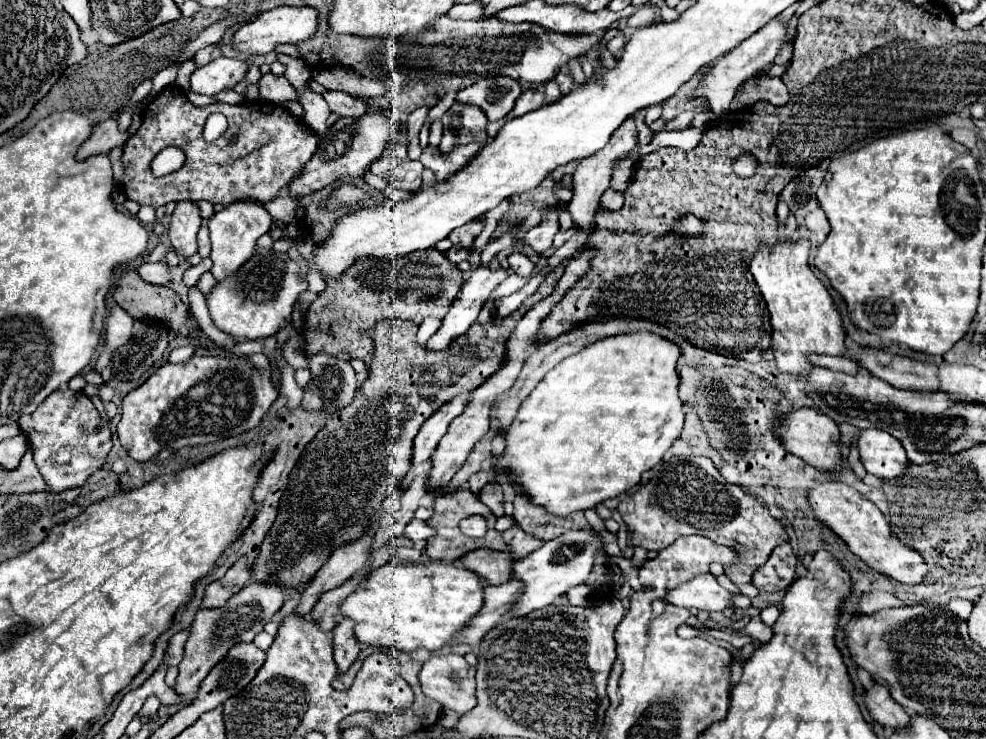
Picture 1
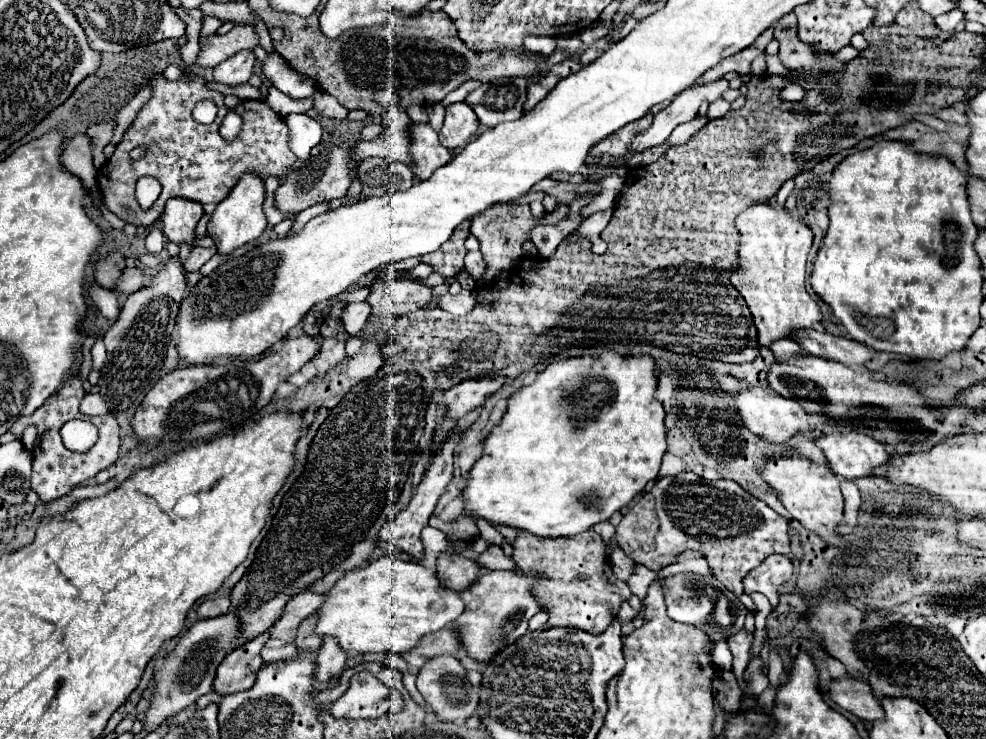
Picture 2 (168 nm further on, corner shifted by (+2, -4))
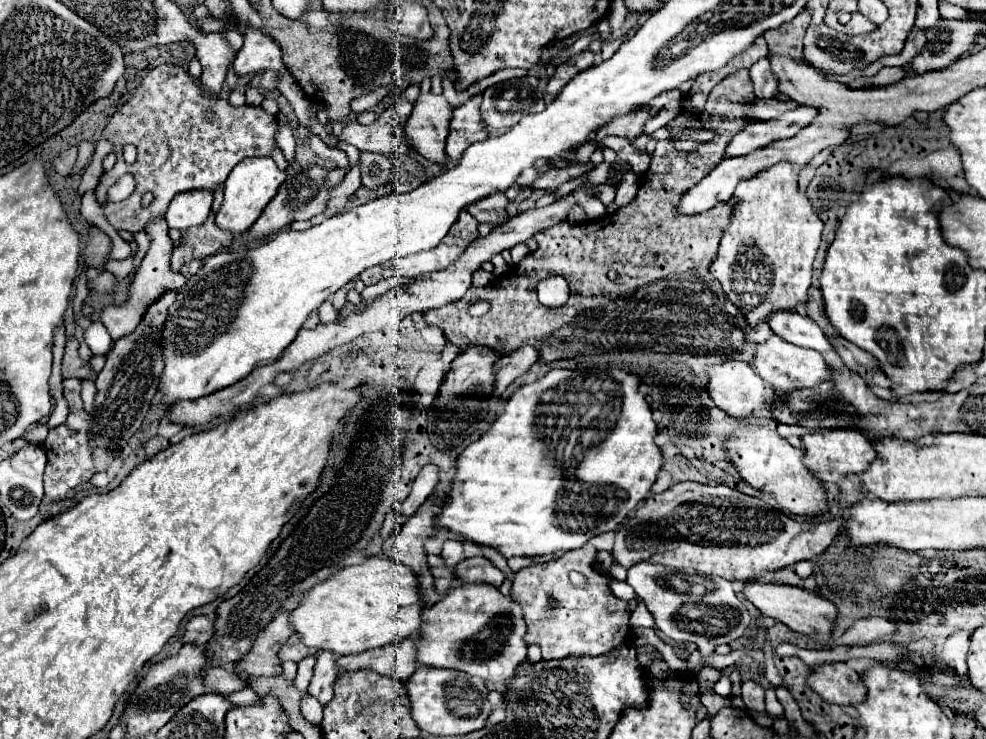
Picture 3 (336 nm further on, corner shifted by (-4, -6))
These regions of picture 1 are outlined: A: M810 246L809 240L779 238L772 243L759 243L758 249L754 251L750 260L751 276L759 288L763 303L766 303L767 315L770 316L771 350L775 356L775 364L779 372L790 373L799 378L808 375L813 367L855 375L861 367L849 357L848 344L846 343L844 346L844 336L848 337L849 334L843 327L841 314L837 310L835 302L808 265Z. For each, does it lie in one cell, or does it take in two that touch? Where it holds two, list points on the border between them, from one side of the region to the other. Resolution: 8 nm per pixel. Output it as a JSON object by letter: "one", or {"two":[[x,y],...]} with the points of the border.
{"A":{"two":[[847,354],[832,355],[811,352],[807,358],[813,366]]}}

